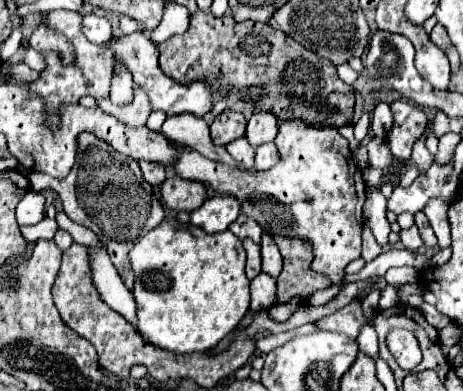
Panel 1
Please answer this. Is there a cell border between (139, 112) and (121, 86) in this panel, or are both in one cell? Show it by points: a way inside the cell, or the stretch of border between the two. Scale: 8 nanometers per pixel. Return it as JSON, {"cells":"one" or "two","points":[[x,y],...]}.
{"cells":"two","points":[[110,99],[110,101],[114,105],[122,107],[128,106],[134,100],[134,85]]}

